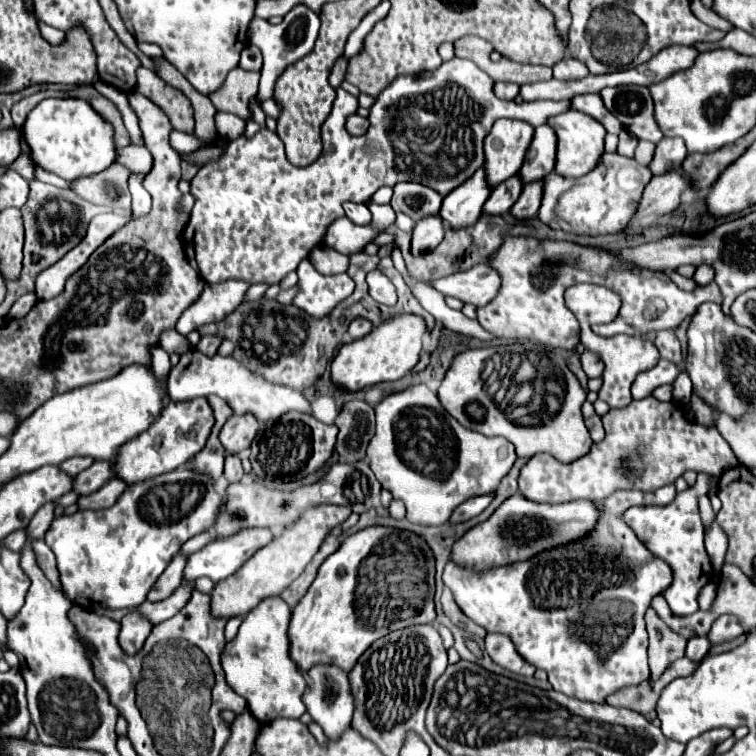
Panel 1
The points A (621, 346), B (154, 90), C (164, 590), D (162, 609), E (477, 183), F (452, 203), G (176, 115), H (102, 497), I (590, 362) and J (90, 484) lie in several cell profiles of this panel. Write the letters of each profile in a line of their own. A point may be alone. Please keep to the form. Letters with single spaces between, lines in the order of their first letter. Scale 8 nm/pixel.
A
B G
C
D
E F
H
I
J

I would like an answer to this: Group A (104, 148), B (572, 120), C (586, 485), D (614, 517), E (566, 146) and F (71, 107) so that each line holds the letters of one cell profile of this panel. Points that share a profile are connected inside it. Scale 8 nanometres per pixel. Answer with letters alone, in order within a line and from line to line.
A F
B E
C
D

